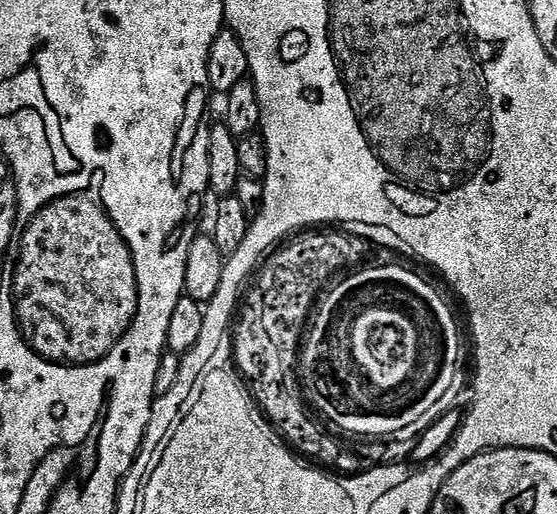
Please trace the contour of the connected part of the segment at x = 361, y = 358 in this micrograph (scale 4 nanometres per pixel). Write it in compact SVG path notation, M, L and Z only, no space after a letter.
M397 308L364 310L355 318L351 326L351 329L353 328L351 349L355 360L360 365L362 372L369 377L369 381L379 390L395 390L397 387L403 386L410 381L418 369L419 359L423 354L422 335L419 333L419 330L417 334L417 328L412 320L407 315L400 314L399 311L401 310Z

